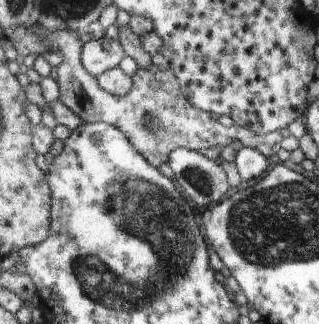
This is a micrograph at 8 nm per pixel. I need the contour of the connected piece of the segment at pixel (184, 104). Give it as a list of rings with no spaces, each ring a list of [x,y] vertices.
[[[40,26],[31,28],[29,33],[36,33],[49,40],[51,48],[60,51],[64,56],[63,62],[54,69],[54,75],[58,82],[59,99],[67,108],[73,111],[83,122],[107,122],[118,128],[129,138],[129,141],[155,168],[170,159],[178,148],[190,150],[205,150],[207,148],[225,148],[232,142],[241,142],[242,146],[253,148],[266,156],[269,160],[275,157],[273,146],[279,144],[284,138],[280,132],[257,134],[249,128],[232,125],[225,128],[213,118],[209,118],[209,112],[203,112],[195,108],[187,96],[179,88],[178,79],[173,70],[161,70],[156,64],[151,64],[147,70],[137,68],[132,76],[133,87],[125,96],[110,95],[98,84],[96,77],[89,74],[82,66],[81,54],[84,45],[78,32],[71,30],[63,32],[49,32]]]

